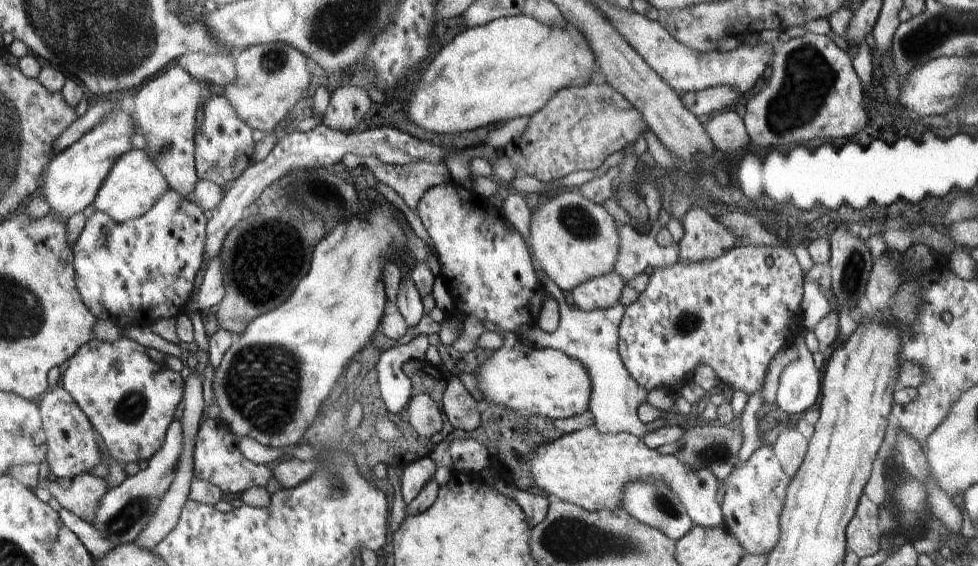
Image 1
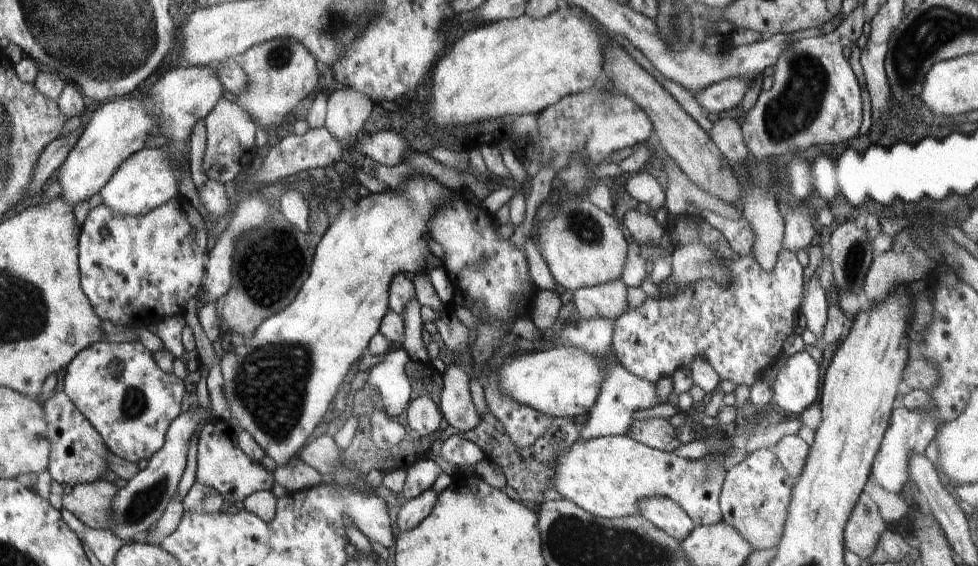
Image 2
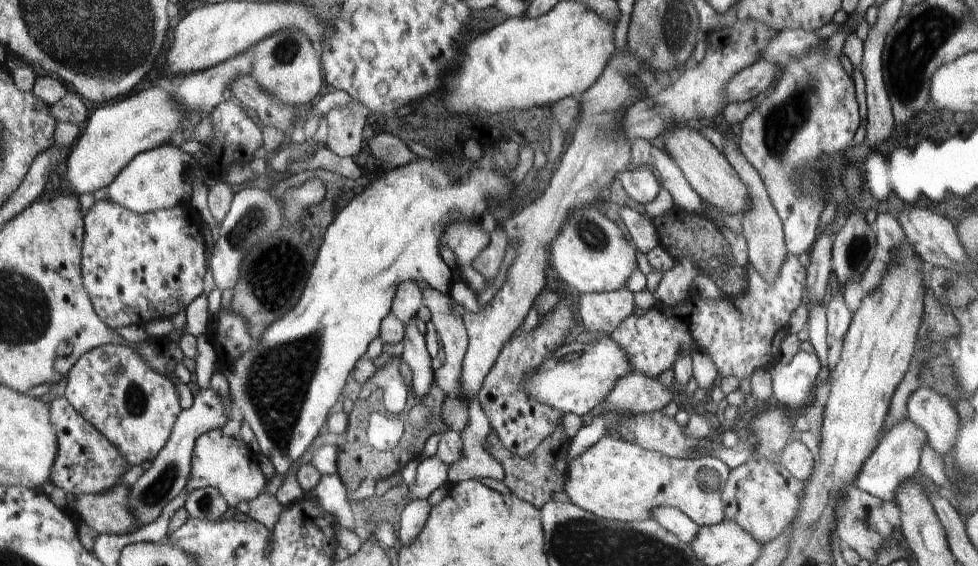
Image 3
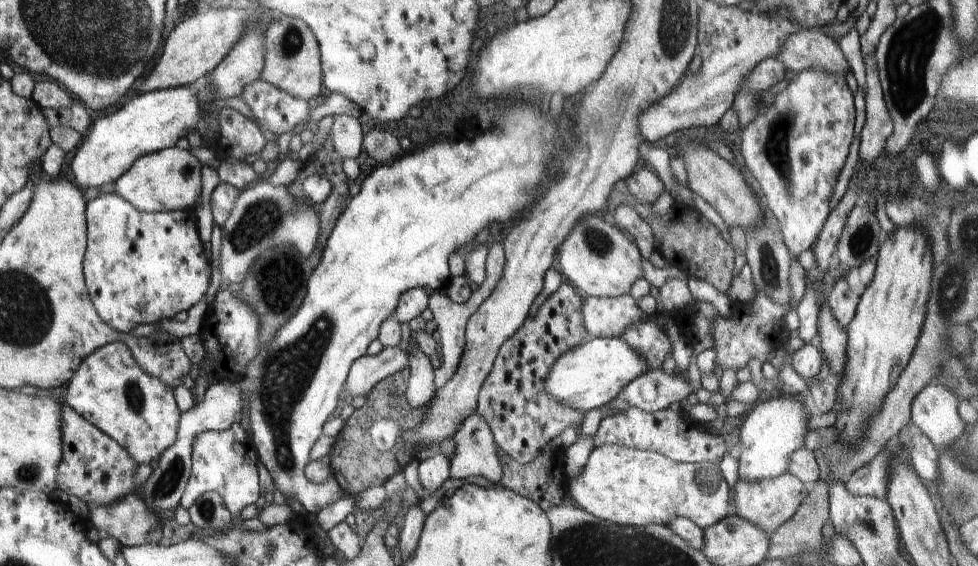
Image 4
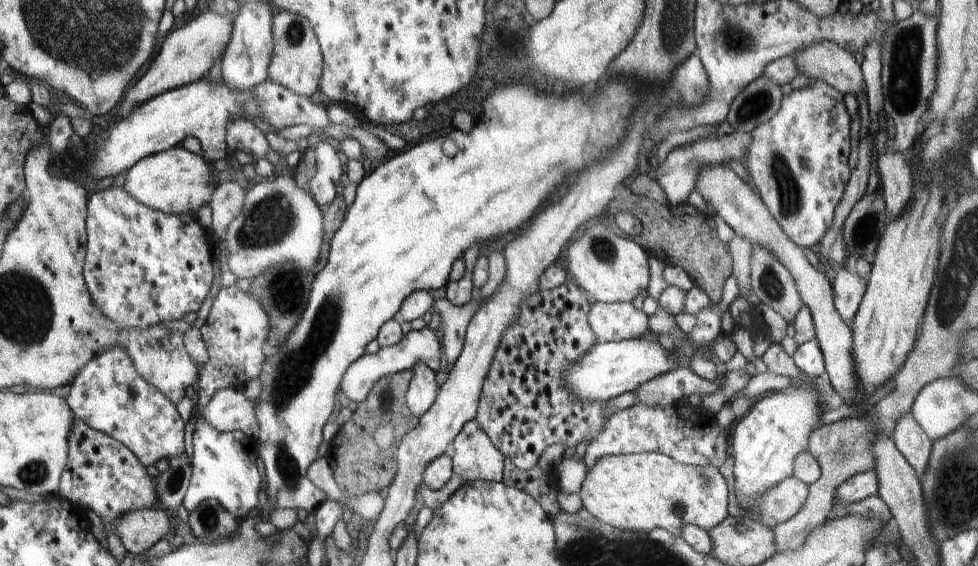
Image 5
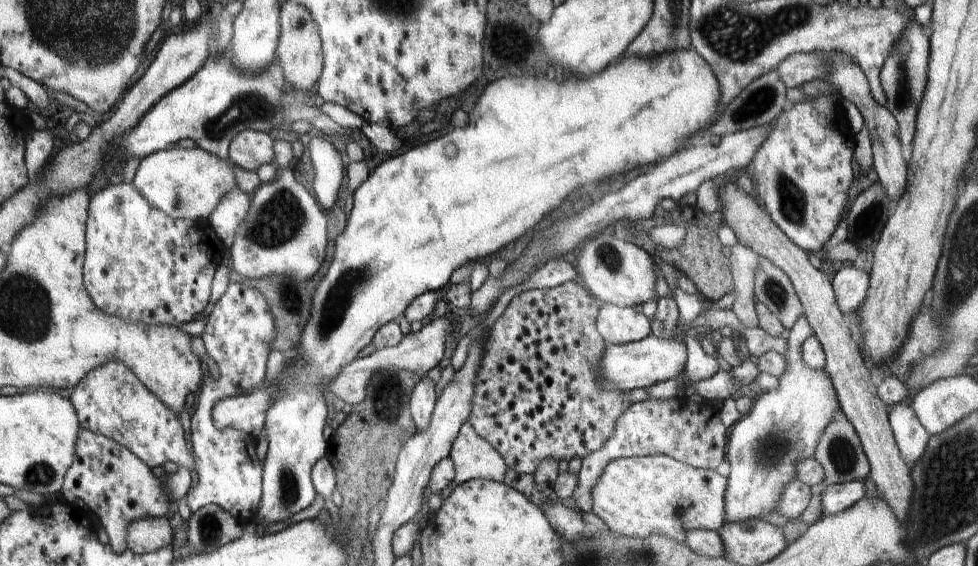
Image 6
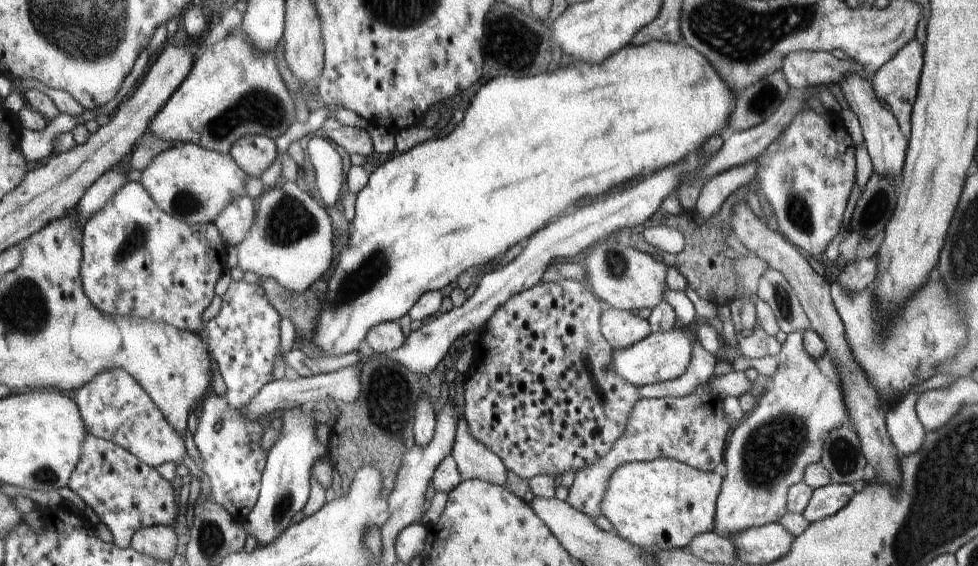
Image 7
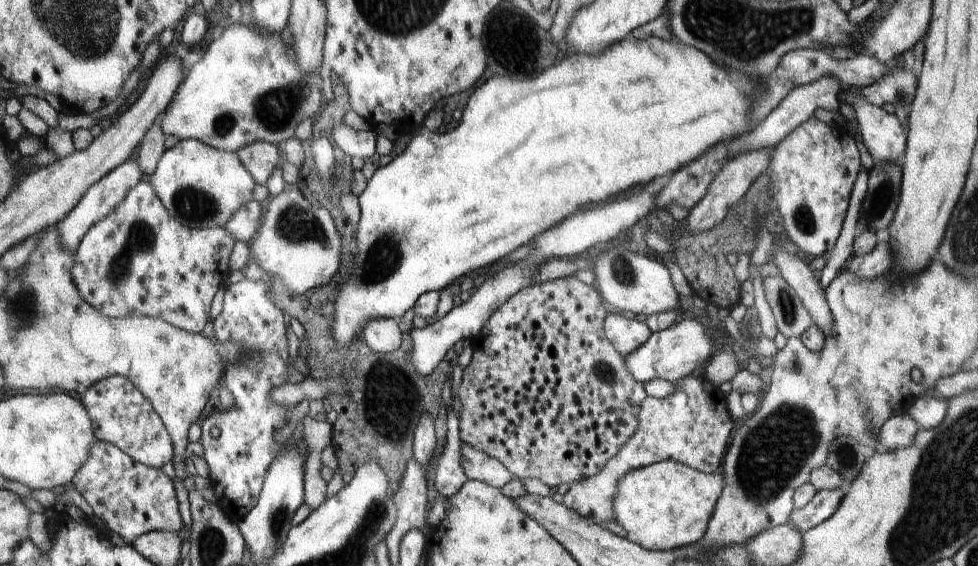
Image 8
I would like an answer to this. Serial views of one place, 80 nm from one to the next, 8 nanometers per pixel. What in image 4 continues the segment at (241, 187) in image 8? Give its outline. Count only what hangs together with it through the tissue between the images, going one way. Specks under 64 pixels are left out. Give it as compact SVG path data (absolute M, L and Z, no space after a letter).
M164 148L138 158L130 169L118 178L114 193L130 202L140 212L173 212L196 209L196 200L202 193L203 165L190 150Z

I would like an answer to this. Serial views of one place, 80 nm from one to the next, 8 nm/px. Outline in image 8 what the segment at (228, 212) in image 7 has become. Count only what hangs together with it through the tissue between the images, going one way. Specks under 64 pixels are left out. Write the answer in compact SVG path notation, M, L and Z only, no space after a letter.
M255 200L246 202L230 216L224 228L235 241L250 242L262 224L263 210L264 207Z

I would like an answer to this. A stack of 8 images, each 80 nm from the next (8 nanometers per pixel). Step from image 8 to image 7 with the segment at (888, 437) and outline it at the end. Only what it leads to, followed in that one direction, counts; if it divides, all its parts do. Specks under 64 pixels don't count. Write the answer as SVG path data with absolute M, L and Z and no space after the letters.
M908 393L905 398L887 410L886 428L899 457L918 452L924 444L927 431L915 414L919 394Z

